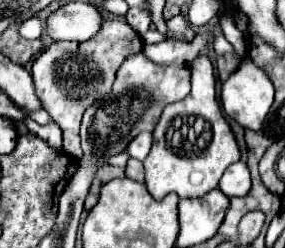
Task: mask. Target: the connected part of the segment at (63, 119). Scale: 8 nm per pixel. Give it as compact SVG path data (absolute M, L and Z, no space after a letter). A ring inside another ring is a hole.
M105 19L101 23L101 29L95 33L93 39L77 43L77 41L53 41L43 49L43 53L33 61L31 77L35 85L35 93L43 105L43 109L49 113L53 123L57 123L63 131L63 151L67 151L71 157L81 159L81 145L79 145L79 127L81 117L87 107L95 103L97 97L105 97L111 91L111 85L115 81L115 73L121 67L121 63L131 57L133 53L139 53L143 49L143 39L125 23L117 19ZM59 63L85 63L99 71L99 79L93 81L93 87L87 89L85 95L79 97L81 89L69 89L65 81L59 81L55 77L55 69Z

